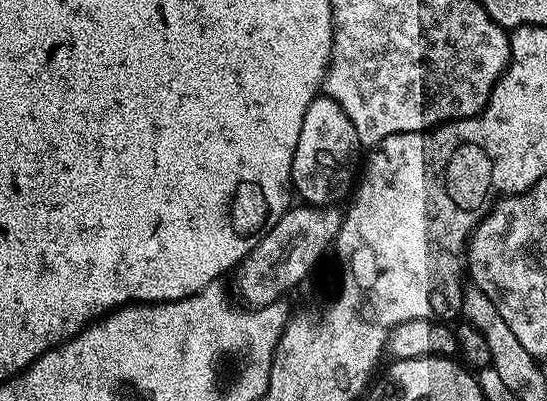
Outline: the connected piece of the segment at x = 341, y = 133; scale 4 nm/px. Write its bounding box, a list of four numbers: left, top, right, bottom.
[289,96,353,208]

